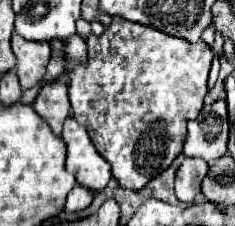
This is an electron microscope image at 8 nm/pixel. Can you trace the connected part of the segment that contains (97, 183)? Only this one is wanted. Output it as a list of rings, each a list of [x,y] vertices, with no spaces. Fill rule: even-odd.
[[[69,115],[61,137],[67,143],[67,169],[75,175],[77,183],[91,191],[101,191],[111,179],[111,167],[93,147],[85,127]]]

